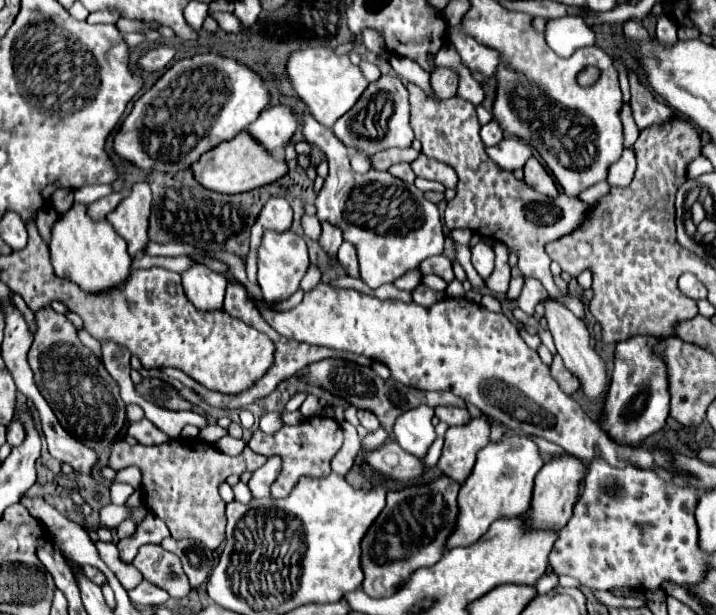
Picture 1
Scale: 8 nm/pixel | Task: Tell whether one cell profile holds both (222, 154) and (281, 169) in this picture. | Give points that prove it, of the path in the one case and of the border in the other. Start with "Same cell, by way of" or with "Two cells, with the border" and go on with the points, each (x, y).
Same cell, by way of (248, 162)

